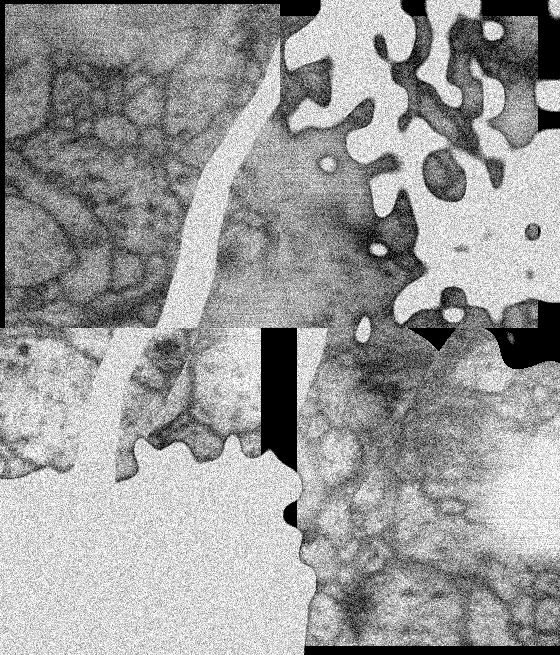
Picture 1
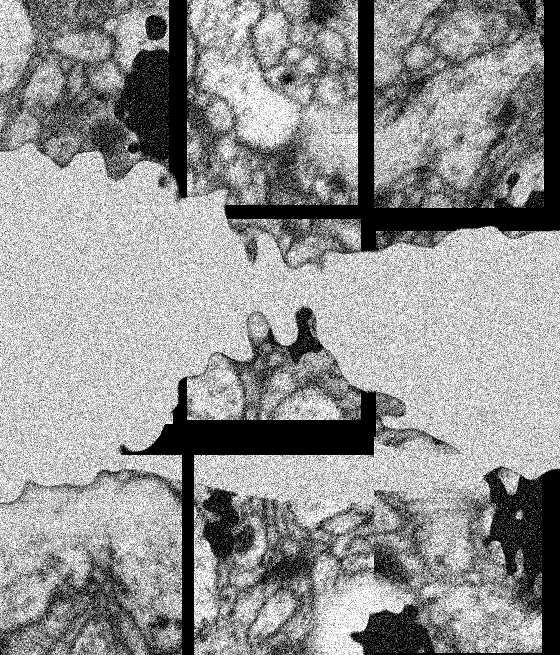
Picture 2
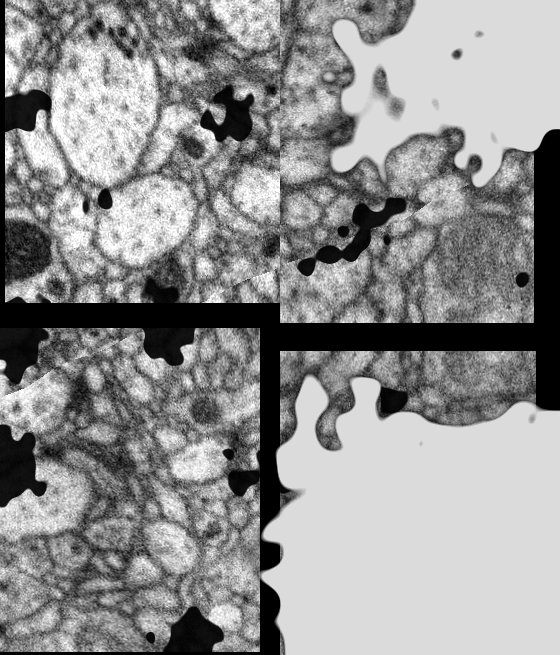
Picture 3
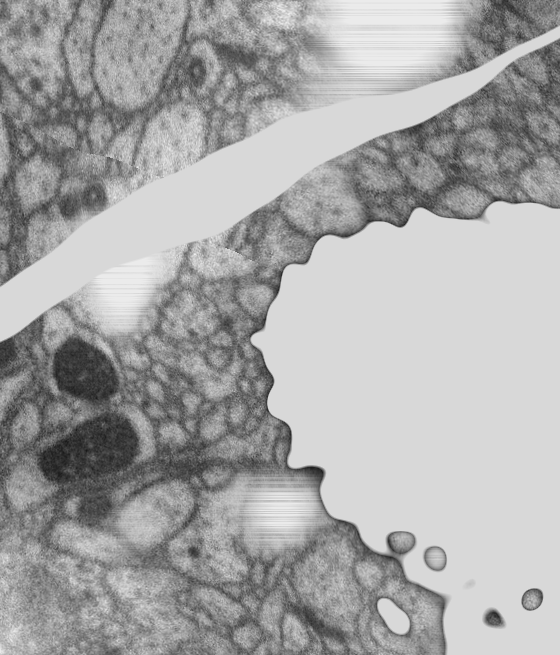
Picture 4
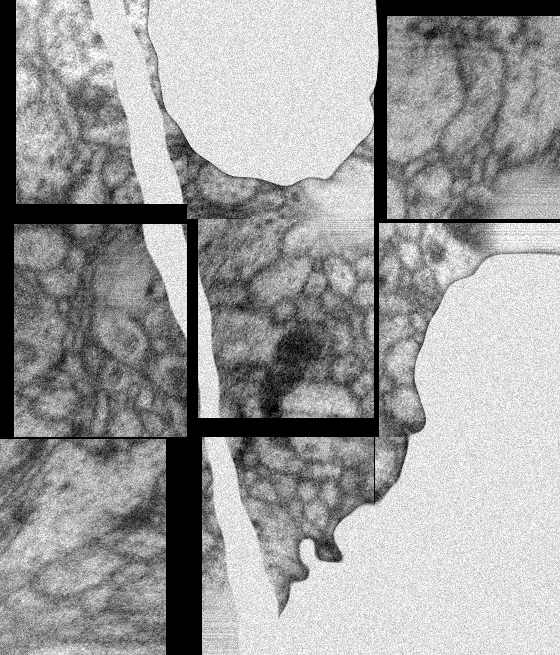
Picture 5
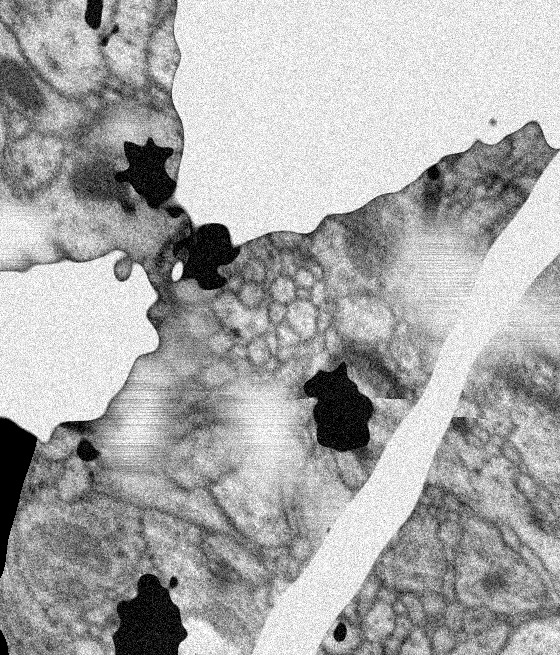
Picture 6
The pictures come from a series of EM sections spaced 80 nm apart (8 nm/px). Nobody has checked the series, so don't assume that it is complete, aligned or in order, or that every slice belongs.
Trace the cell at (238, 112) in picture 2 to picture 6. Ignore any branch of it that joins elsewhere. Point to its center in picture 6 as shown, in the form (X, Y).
(252, 498)

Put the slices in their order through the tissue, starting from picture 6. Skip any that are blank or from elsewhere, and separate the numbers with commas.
6, 4, 2, 5, 3, 1

